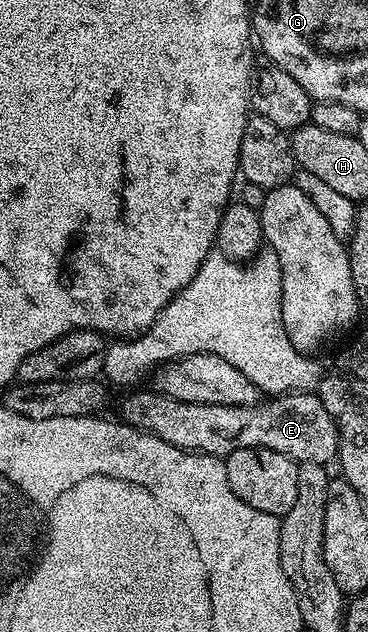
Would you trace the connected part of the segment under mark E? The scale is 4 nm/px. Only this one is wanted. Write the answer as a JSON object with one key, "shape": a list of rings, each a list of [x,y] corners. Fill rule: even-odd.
{"shape":[[[152,389],[130,394],[120,407],[121,420],[156,435],[176,448],[197,454],[225,457],[236,449],[266,448],[284,453],[294,462],[333,462],[338,453],[338,427],[313,392],[287,392],[252,406],[208,405],[176,401]]]}

